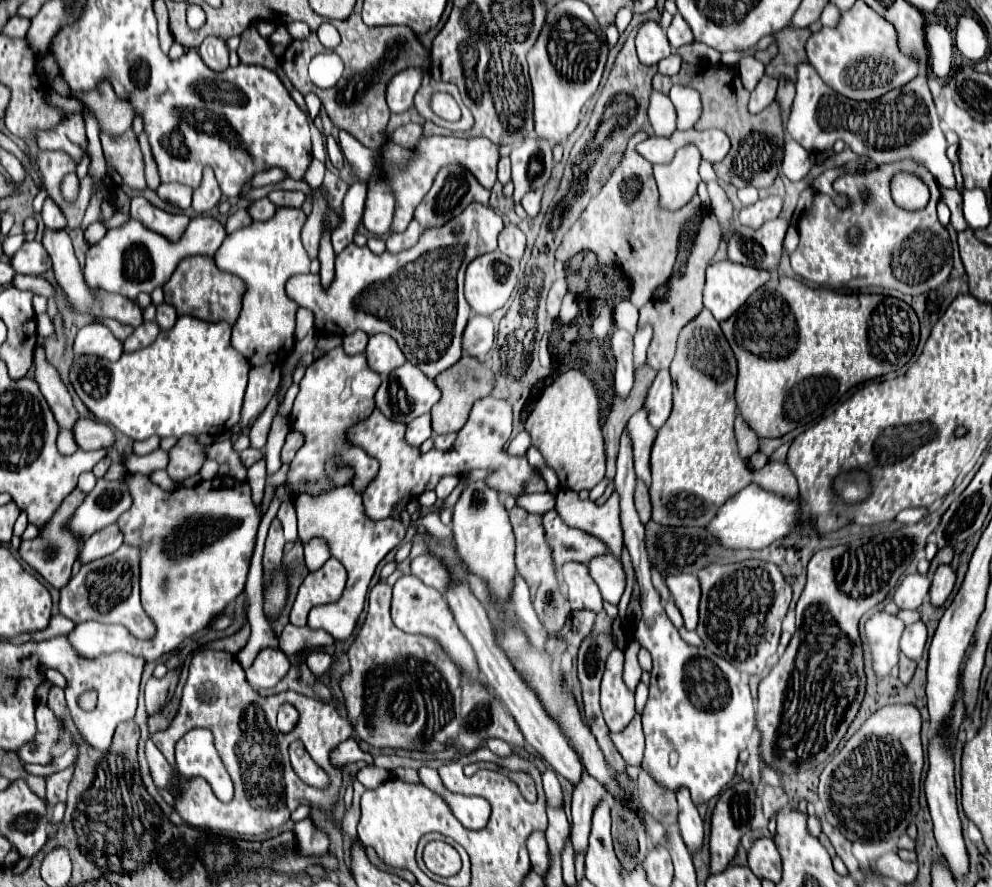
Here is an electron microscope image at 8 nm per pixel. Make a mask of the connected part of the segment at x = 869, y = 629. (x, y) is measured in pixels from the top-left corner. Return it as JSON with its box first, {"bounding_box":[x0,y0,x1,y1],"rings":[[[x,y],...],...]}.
{"bounding_box":[865,611,905,677],"rings":[[[885,611],[875,613],[867,623],[865,623],[865,637],[871,647],[871,657],[873,657],[873,669],[877,671],[879,677],[889,675],[889,671],[897,665],[899,661],[899,639],[905,629],[905,623],[897,615],[889,615]]]}

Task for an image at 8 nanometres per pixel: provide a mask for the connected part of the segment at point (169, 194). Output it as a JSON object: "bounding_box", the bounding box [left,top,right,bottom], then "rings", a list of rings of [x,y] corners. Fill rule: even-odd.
{"bounding_box":[157,183,193,209],"rings":[[[167,183],[167,185],[157,187],[157,195],[167,203],[173,203],[181,209],[189,209],[193,189],[189,189],[187,185],[181,185],[181,183]]]}

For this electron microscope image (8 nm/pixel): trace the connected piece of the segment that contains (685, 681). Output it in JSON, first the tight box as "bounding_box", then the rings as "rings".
{"bounding_box":[615,433,755,805],"rings":[[[627,433],[621,437],[615,491],[621,505],[621,527],[625,533],[625,545],[629,549],[635,575],[641,587],[643,617],[635,627],[637,641],[651,653],[653,673],[649,687],[649,701],[643,713],[645,731],[645,757],[643,769],[669,791],[687,787],[695,805],[707,803],[709,797],[719,793],[733,777],[737,769],[737,757],[745,749],[747,737],[753,733],[755,705],[749,693],[747,677],[743,677],[729,661],[685,643],[679,637],[677,627],[667,617],[659,593],[651,583],[647,551],[643,545],[645,527],[633,505],[635,469],[633,449]]]}

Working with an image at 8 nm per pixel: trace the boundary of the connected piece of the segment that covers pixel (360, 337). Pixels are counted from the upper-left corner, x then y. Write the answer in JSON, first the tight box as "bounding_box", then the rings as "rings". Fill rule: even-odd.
{"bounding_box":[343,331,369,355],"rings":[[[355,331],[355,333],[343,337],[343,349],[345,349],[347,355],[363,353],[365,347],[367,347],[367,341],[369,341],[367,333],[363,333],[363,331]]]}

